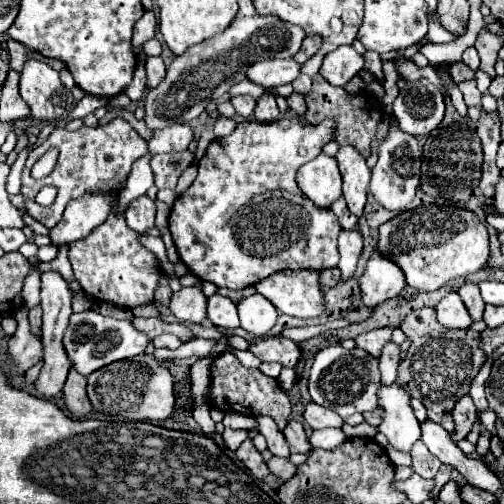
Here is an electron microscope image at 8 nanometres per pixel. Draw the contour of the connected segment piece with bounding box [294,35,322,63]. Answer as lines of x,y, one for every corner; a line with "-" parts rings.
312,35
312,37
306,37
304,41
302,41
302,47
300,47
300,51
294,55
294,59
298,61
298,63
306,63
310,57
314,57
316,53
318,53
318,49
320,49
320,37
318,35

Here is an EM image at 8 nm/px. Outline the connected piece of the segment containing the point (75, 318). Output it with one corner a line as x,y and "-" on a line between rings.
92,309
82,311
82,313
72,313
70,325
68,325
66,335
64,335
66,353
68,353
74,369
82,375
90,375
96,369
100,369
104,365
110,365
118,359
132,359
134,355
144,353
148,341
150,339
144,333
136,331
130,325
130,321
118,321
114,317
100,315

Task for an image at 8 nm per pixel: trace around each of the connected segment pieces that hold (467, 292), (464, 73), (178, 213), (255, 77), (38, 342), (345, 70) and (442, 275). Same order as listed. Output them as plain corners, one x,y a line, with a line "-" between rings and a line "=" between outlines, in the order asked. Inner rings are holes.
466,283
466,285
462,285
462,287
458,289
458,295
460,295
460,299
464,301
464,305
466,305
470,317
472,317
474,321
480,321
480,319
482,319
482,313
484,313
484,301
482,301
482,297
480,297
478,285
476,285
476,283
=
458,61
458,63
442,63
442,65
434,65
434,71
438,75
448,75
452,79
454,85
464,83
464,81
474,81
476,79
476,71
472,71
466,63
=
296,115
282,117
272,123
242,121
222,139
214,139
204,157
198,161
198,177
174,201
170,211
170,233
176,243
180,259
186,267
216,287
242,289
268,275
284,269
330,269
338,265
338,233
342,231
338,219
330,209
316,207
296,185
298,169
320,155
324,143
332,139
332,121
318,125
302,123
=
266,59
254,63
248,69
248,79
264,87
278,87
292,83
298,75
300,65
294,59
=
28,307
16,311
14,317
18,321
18,329
8,343
8,353
18,363
20,373
24,373
26,369
30,369
34,363
42,359
42,337
30,329
=
342,45
336,51
328,53
322,63
322,77
326,77
332,85
346,85
358,71
364,67
364,57
352,47
=
422,205
422,207
416,207
416,209
404,211
398,217
380,225
380,237
378,237
376,251
382,253
382,257
394,261
402,269
402,273
406,277
406,283
410,287
414,287
418,291
436,291
442,285
446,285
448,281
452,281
456,277
472,275
486,265
486,259
488,259
488,253
490,253
488,231
474,217
476,215
466,211
466,209
448,209
448,207
436,207
436,205
-
454,217
458,217
460,221
454,223

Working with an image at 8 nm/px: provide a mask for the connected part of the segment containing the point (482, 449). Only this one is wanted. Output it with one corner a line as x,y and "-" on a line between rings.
482,427
482,433
480,433
480,439
478,439
478,445
476,445
476,455
478,457
484,457
488,451
490,451
490,433
486,427

